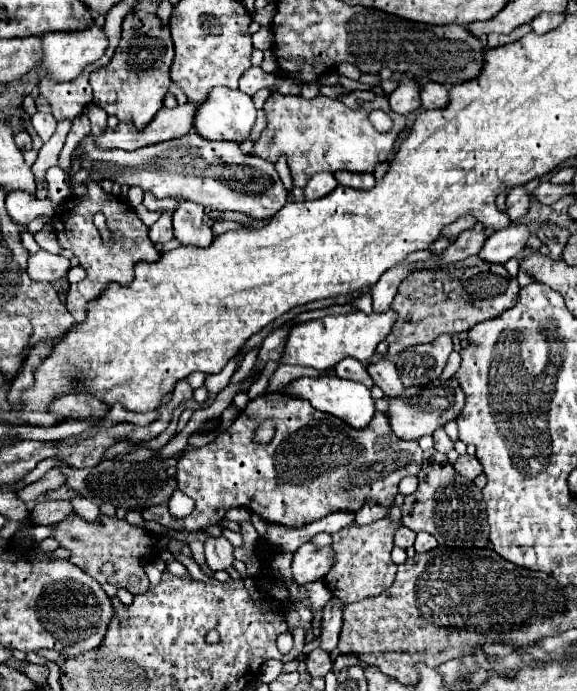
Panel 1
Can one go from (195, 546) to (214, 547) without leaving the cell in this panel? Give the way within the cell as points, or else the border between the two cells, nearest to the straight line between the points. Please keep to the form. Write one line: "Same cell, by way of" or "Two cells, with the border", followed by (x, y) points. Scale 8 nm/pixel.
Two cells, with the border (204, 541), (204, 553), (206, 556), (206, 561), (208, 563), (208, 567), (210, 567), (210, 569), (214, 570), (215, 572)

